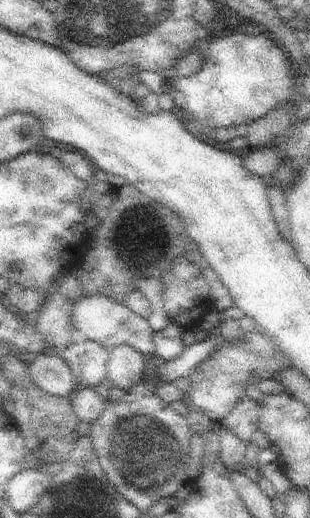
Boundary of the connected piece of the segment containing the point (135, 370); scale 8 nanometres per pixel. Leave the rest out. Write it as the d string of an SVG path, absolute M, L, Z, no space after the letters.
M119 345L108 351L108 376L113 380L114 386L130 389L144 378L147 356L127 345Z

